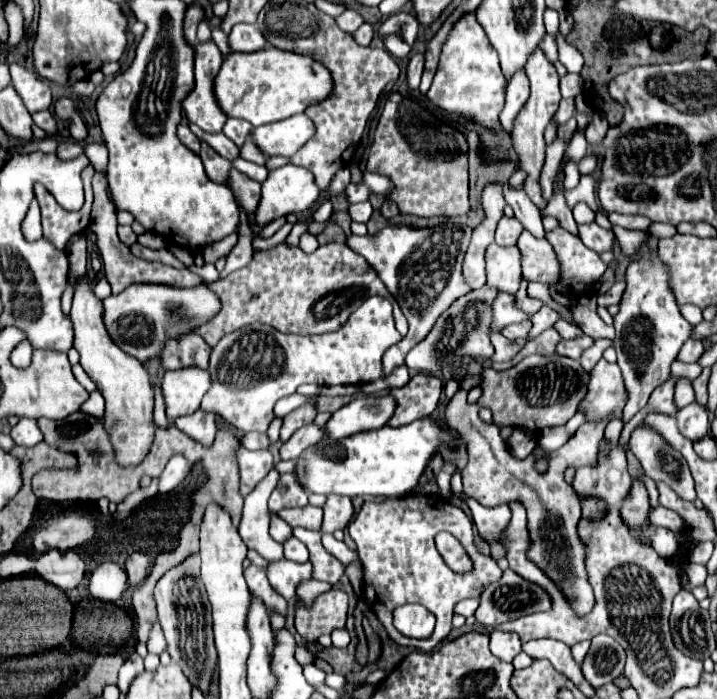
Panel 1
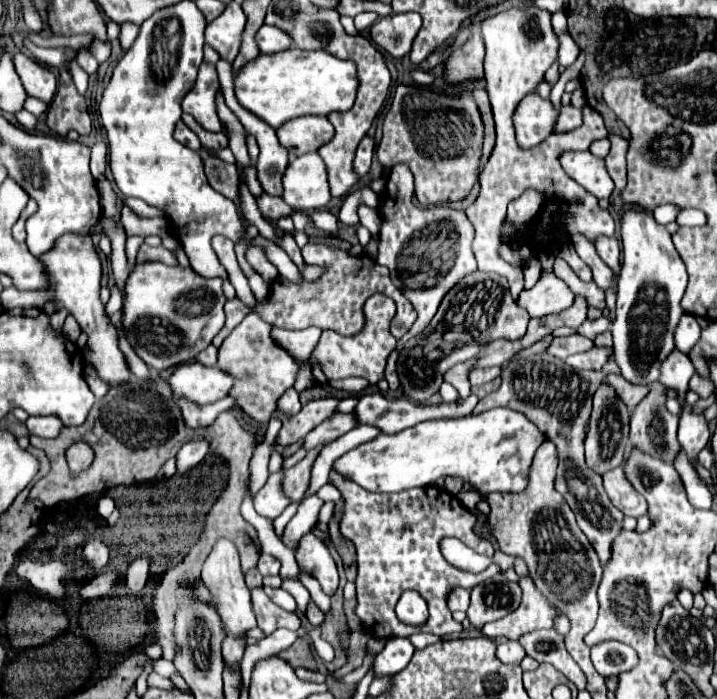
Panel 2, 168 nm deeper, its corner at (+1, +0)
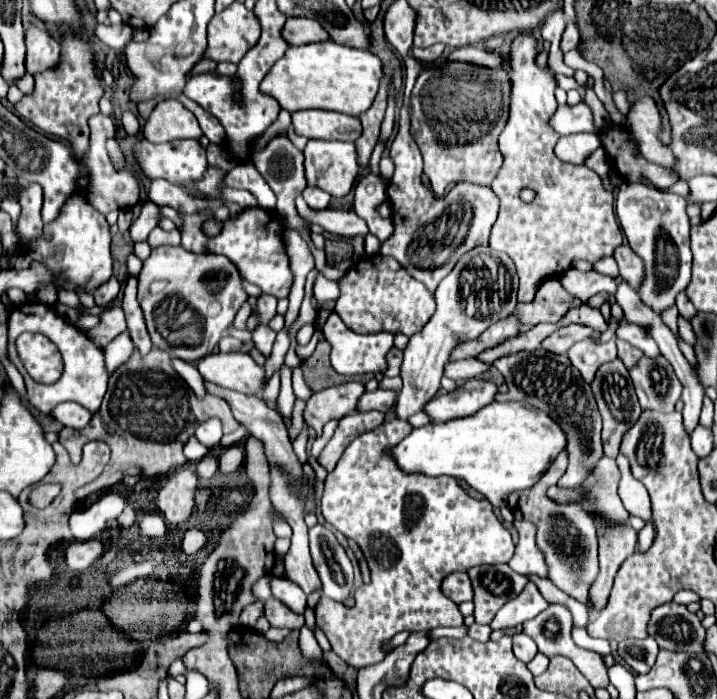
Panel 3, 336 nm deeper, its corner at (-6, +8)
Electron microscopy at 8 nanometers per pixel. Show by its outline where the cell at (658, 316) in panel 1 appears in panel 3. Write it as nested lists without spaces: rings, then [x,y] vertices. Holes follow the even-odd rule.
[[[621,181],[615,197],[615,211],[631,249],[643,259],[645,275],[637,289],[641,301],[655,313],[663,313],[675,305],[675,297],[687,289],[691,279],[689,249],[689,217],[685,213],[685,197],[661,193],[641,183]]]

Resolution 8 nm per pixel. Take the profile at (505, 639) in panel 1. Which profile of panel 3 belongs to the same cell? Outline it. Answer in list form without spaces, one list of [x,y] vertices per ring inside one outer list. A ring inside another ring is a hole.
[[[517,633],[517,635],[513,635],[513,653],[515,653],[515,657],[519,661],[529,663],[535,657],[535,653],[537,653],[537,645],[535,645],[535,641],[529,635]]]

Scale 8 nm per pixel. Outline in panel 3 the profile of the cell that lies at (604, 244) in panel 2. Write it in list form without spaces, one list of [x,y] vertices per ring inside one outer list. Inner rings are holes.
[[[621,245],[613,253],[617,265],[619,265],[619,275],[631,283],[633,289],[637,289],[637,283],[641,283],[641,259],[631,251],[629,245]]]

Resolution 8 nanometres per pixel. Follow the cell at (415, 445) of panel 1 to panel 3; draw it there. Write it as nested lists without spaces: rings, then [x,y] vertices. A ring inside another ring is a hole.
[[[493,401],[475,415],[417,427],[403,441],[387,447],[385,453],[391,455],[405,473],[429,477],[451,475],[463,479],[485,495],[493,507],[501,507],[507,505],[507,495],[511,491],[533,487],[559,451],[565,449],[565,443],[561,427],[543,411],[521,401]]]

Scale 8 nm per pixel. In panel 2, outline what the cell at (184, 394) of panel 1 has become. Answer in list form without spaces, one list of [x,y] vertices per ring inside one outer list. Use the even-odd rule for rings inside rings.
[[[192,361],[182,363],[172,373],[168,383],[178,397],[186,397],[202,405],[224,399],[234,385],[234,377],[226,375],[226,371],[220,371],[218,367],[206,367],[198,361]]]

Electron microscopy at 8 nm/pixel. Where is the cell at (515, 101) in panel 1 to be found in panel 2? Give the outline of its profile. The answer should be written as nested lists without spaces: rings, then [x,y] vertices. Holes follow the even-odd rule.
[[[528,95],[514,113],[516,139],[522,149],[530,149],[542,143],[548,135],[554,133],[558,123],[558,111],[554,105],[540,95]]]

